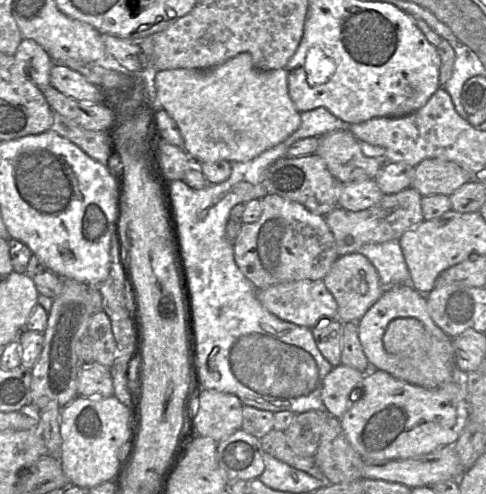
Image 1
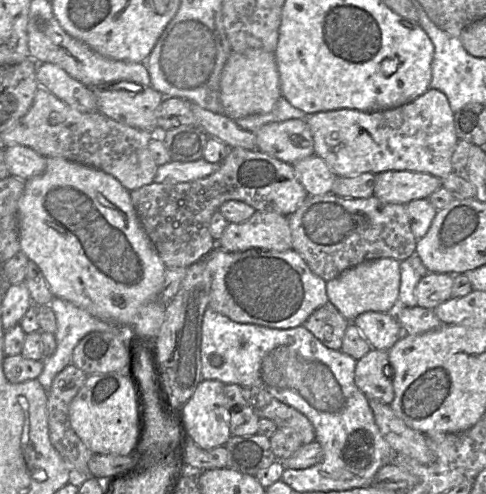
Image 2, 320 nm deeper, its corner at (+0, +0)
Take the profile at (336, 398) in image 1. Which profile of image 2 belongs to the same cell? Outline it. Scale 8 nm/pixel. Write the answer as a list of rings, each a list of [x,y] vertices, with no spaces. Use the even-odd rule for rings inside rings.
[[[371,349],[356,362],[355,384],[368,400],[376,399],[390,405],[394,399],[392,376],[388,351]]]

